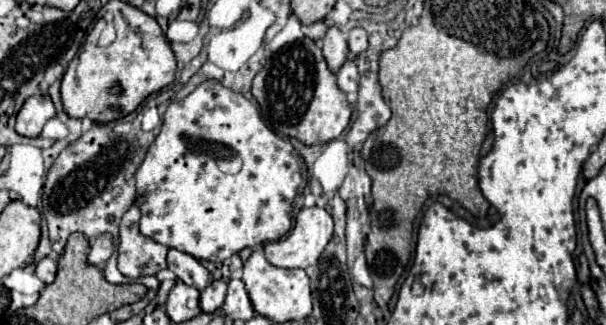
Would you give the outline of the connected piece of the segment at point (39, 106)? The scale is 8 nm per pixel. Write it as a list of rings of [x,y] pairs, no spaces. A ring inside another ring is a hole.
[[[48,94],[30,96],[16,116],[16,132],[28,138],[36,138],[42,132],[44,124],[54,116],[56,110]]]

